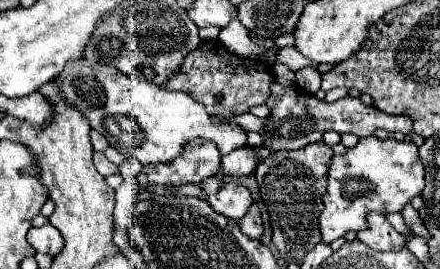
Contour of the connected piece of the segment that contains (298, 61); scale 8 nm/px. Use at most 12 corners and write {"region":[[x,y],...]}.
{"region":[[284,48],[278,60],[294,72],[303,67],[318,67],[294,48]]}

